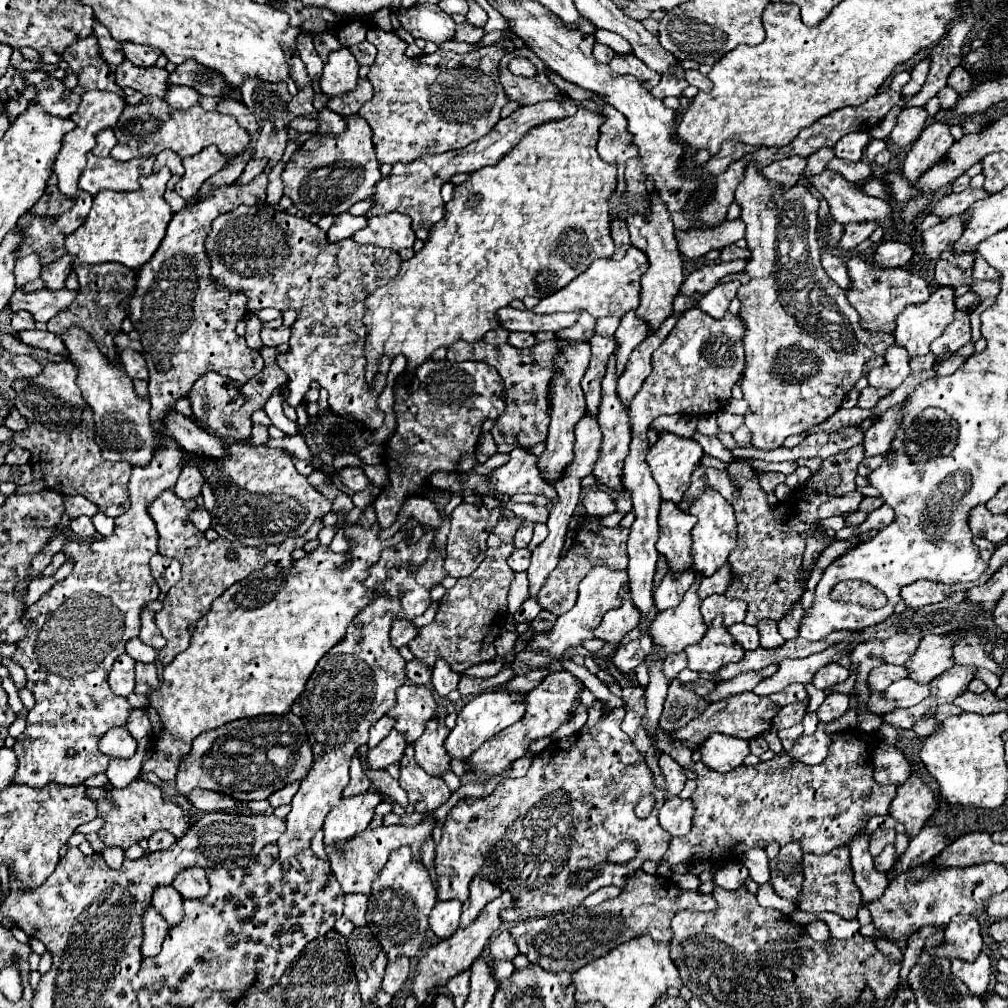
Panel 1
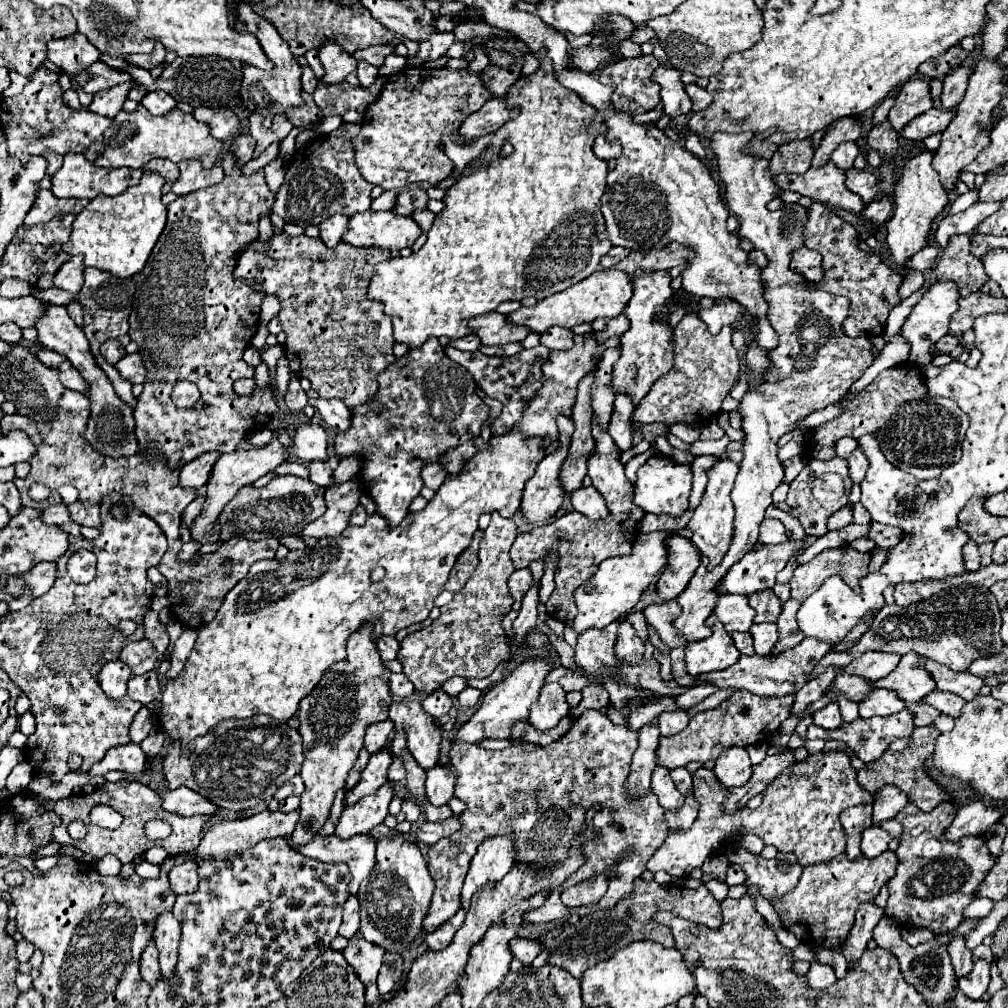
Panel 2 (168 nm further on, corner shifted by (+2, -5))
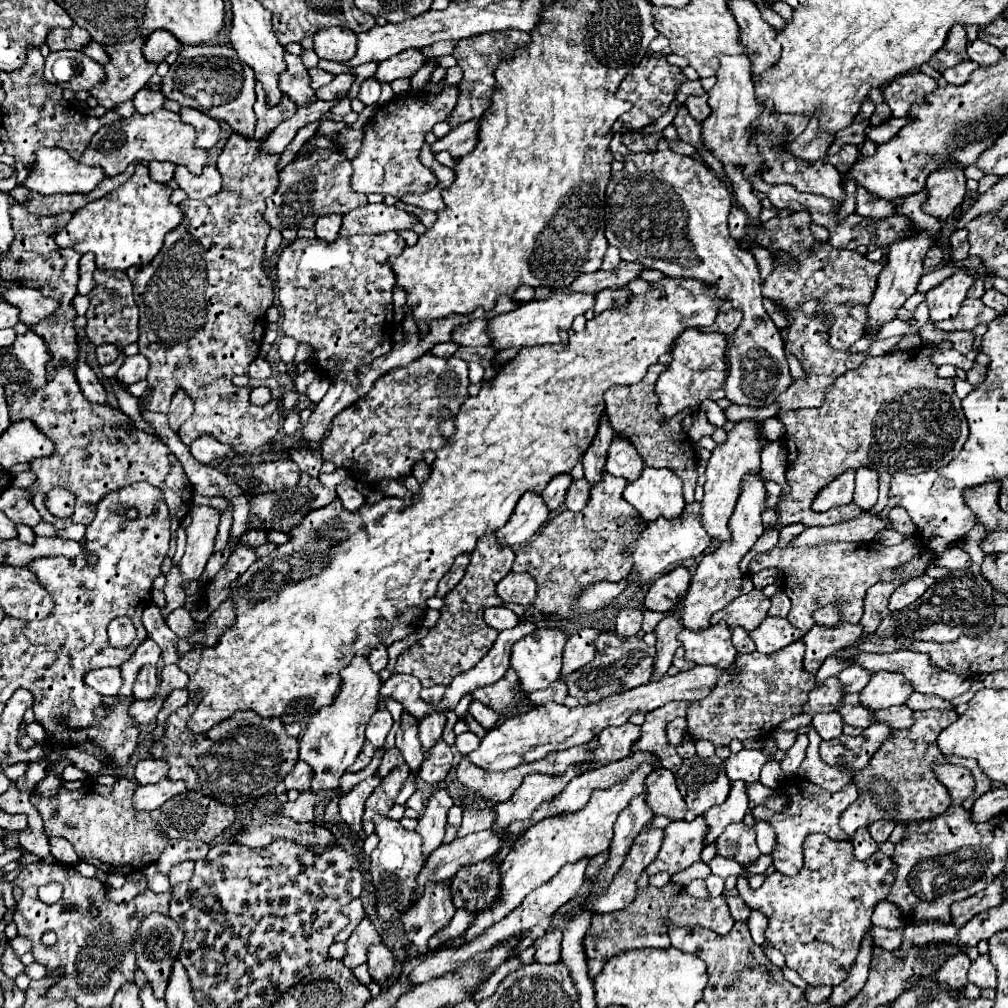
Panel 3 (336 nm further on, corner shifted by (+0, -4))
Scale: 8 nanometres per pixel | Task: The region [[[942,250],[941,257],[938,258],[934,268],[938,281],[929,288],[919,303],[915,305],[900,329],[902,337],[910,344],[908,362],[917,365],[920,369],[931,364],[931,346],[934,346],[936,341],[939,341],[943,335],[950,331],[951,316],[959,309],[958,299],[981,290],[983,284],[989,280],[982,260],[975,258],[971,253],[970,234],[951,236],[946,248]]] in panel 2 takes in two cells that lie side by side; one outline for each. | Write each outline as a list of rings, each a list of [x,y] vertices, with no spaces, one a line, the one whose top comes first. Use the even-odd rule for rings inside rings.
[[[970,234],[951,236],[942,250],[934,268],[937,279],[955,282],[963,298],[981,290],[989,277],[982,260],[971,253]]]
[[[938,280],[923,295],[919,303],[915,305],[915,308],[912,309],[911,314],[904,321],[904,325],[900,329],[902,337],[910,344],[909,363],[917,365],[920,369],[931,364],[931,346],[934,346],[936,341],[939,341],[943,335],[950,331],[950,319],[959,309],[959,298],[960,293],[955,282]]]

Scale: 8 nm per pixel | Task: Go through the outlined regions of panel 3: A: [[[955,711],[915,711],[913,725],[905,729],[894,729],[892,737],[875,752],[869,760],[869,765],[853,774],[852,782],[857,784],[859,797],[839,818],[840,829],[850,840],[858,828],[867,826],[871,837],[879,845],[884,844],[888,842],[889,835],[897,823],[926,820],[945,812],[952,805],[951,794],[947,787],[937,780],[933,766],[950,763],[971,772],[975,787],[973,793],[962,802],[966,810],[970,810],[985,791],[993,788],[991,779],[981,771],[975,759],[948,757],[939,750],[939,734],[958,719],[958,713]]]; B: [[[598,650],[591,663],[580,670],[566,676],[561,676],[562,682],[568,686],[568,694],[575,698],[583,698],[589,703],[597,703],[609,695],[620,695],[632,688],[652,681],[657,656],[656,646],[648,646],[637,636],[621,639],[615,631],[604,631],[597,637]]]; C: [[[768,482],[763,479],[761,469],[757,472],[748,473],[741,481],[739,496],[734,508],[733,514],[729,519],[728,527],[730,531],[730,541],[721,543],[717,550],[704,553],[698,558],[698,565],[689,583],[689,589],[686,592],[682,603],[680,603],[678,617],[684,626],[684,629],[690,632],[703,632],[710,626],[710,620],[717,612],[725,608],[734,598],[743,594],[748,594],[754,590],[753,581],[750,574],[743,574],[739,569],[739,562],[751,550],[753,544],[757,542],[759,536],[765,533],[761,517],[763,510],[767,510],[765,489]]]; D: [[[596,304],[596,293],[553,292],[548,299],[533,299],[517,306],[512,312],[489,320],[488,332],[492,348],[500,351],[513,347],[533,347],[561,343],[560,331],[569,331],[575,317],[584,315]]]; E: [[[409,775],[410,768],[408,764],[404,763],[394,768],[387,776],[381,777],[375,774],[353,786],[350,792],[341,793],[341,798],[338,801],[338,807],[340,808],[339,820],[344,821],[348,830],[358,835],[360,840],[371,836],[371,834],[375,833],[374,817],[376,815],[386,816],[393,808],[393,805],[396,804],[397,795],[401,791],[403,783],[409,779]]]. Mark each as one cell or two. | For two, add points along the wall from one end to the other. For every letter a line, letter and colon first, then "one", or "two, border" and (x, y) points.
A: two, border (897, 822), (892, 817), (882, 817), (874, 820), (867, 826)
B: one
C: one
D: one
E: two, border (382, 777), (363, 804), (361, 830), (365, 837)

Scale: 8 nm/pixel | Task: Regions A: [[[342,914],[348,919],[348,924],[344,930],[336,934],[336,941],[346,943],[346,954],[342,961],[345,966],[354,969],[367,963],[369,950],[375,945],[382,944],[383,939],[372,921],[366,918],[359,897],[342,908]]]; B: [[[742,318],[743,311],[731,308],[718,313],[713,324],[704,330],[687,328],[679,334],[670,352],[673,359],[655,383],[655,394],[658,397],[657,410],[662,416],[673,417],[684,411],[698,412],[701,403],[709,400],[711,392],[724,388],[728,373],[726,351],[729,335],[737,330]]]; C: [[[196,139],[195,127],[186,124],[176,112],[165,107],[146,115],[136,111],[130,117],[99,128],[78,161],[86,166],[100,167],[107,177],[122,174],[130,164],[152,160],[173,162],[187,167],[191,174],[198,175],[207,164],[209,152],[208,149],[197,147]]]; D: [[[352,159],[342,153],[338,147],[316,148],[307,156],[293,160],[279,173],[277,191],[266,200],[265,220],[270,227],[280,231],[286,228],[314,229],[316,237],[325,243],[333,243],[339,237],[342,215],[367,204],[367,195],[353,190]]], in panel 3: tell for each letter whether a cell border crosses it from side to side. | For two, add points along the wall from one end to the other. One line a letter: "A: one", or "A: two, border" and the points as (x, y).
A: two, border (365, 917), (351, 932), (346, 943)
B: two, border (702, 330), (708, 332), (720, 331), (728, 335)
C: one
D: two, border (341, 215), (333, 212), (322, 215), (315, 222), (314, 228)

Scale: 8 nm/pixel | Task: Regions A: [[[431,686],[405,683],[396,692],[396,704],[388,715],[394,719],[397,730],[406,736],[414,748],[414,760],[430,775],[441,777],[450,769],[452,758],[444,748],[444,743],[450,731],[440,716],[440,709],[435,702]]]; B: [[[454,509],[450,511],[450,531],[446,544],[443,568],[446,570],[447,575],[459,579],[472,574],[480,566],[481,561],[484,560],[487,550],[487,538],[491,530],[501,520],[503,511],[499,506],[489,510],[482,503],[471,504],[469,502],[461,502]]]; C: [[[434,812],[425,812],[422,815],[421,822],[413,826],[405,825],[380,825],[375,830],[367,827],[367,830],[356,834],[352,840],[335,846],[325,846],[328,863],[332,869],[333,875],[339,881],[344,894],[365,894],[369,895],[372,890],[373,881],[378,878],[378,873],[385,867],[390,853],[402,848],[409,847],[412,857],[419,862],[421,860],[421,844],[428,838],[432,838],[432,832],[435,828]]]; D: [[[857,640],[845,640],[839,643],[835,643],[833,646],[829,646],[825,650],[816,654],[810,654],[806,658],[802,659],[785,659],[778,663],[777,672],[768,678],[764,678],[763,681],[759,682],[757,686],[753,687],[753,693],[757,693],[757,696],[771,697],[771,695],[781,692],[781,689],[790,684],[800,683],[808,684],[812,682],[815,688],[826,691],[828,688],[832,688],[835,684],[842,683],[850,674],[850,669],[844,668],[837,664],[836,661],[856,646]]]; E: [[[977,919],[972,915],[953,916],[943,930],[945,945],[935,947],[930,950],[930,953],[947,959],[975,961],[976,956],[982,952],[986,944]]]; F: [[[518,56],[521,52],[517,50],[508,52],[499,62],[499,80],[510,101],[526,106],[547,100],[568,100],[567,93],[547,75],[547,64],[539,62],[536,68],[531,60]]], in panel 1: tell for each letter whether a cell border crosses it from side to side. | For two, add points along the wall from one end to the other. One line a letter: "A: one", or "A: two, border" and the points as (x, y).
A: two, border (439, 716), (432, 717), (425, 724), (422, 733), (411, 744)
B: one
C: one
D: two, border (835, 663), (831, 662), (822, 666), (812, 676), (812, 681)
E: one
F: two, border (517, 57), (514, 56), (507, 65), (507, 68), (515, 75), (534, 76), (537, 68)

